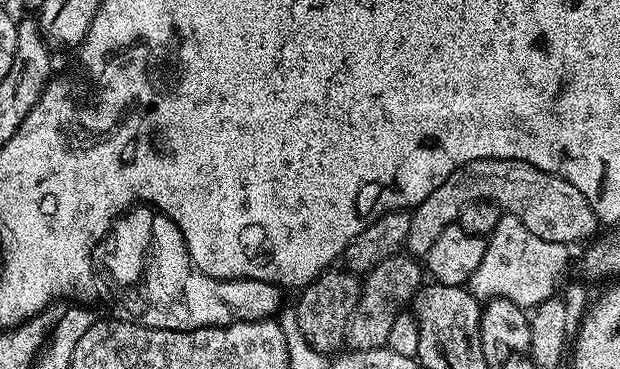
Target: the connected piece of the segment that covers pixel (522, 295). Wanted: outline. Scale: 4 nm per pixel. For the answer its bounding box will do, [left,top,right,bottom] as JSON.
[466,214,569,309]

